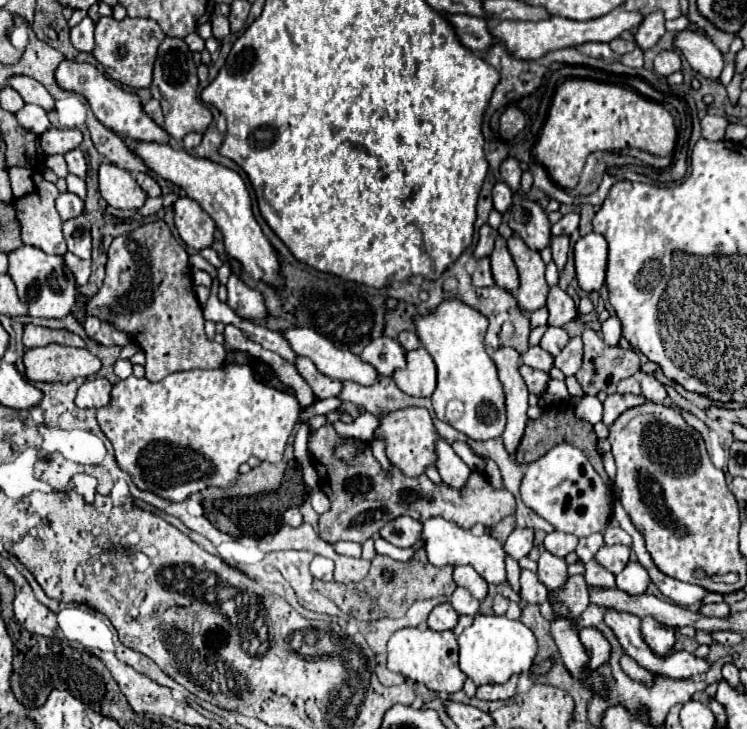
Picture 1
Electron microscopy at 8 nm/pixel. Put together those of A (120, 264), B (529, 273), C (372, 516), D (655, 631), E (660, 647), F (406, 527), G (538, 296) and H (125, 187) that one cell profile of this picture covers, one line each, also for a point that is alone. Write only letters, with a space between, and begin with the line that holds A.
A
B G
C
D E
F
H

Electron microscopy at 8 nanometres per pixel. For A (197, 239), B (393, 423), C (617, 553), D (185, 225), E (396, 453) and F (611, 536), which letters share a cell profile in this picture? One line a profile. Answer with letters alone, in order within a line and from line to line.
A D
B E
C
F

